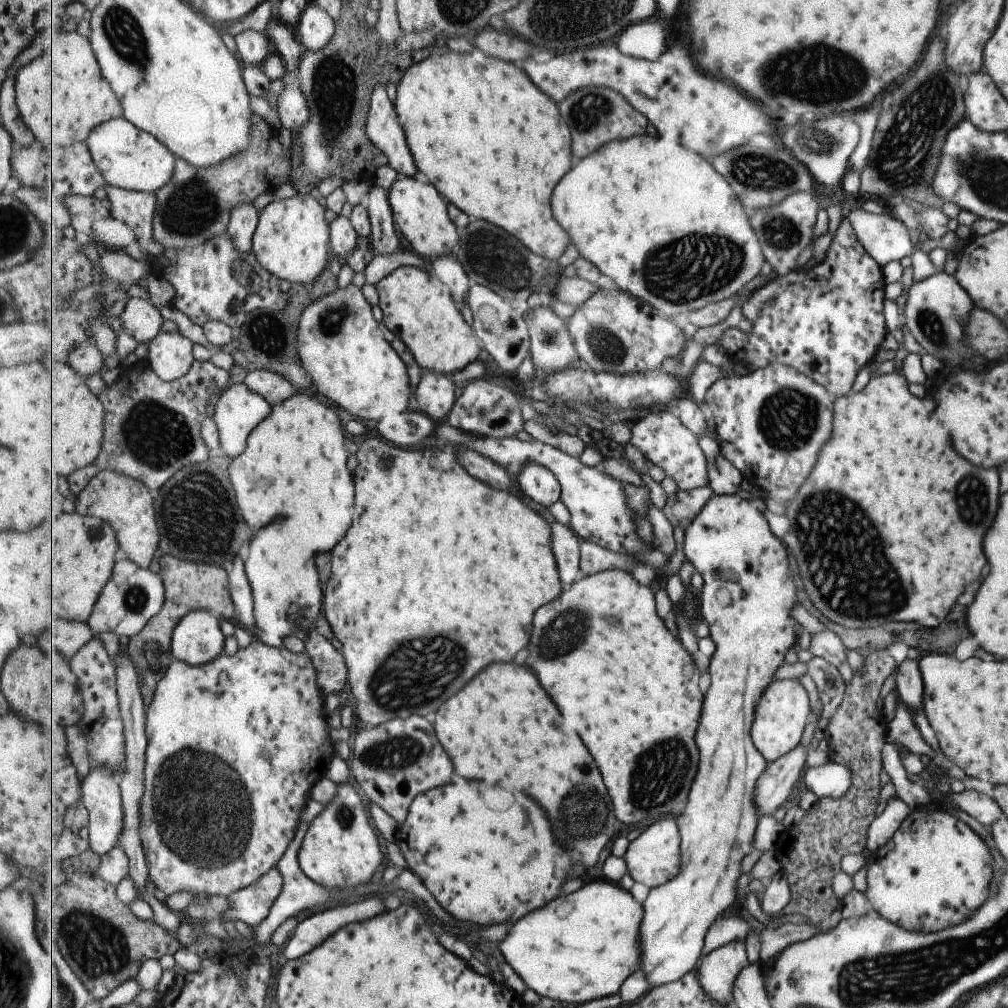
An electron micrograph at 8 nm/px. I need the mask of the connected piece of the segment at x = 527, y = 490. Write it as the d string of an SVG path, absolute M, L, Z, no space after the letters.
M531 463L520 470L516 480L525 495L548 508L563 500L560 480L549 467Z

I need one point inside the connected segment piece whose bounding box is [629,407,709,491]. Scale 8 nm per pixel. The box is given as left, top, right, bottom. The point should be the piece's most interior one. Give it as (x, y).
(661, 436)

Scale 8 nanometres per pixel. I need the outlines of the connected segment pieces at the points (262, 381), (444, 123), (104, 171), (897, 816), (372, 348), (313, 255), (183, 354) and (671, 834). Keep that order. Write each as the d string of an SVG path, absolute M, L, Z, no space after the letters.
M255 369L247 372L243 382L253 392L260 394L273 405L285 402L289 396L293 396L291 382L285 380L284 376L270 370Z
M449 52L449 54L437 54L429 56L406 69L404 74L395 85L395 100L393 108L397 110L399 122L405 128L413 158L417 162L417 168L433 182L437 184L437 190L441 190L441 194L445 194L445 198L449 202L453 202L455 206L459 206L465 214L475 216L479 220L487 220L491 224L497 224L501 228L505 228L513 236L519 238L525 243L528 249L535 254L541 255L544 260L556 261L561 258L561 254L567 250L567 246L573 241L570 234L560 225L560 222L553 218L551 214L551 194L555 190L555 186L559 184L559 180L571 170L571 132L567 122L563 120L559 106L553 104L553 100L543 94L531 80L529 76L523 72L523 68L515 66L513 62L507 62L497 57L488 57L483 52L471 52L471 54L457 54L457 52Z
M117 117L96 126L86 142L97 168L107 184L130 191L156 193L172 180L177 156L156 136L136 127L124 117Z
M899 797L887 799L882 813L873 819L869 827L866 848L874 850L885 844L909 811L908 806Z
M352 283L346 287L337 285L336 289L315 299L303 309L305 312L302 312L297 342L305 370L315 378L317 388L325 396L329 392L329 400L350 412L350 417L380 421L392 413L404 413L409 410L407 406L411 398L411 380L407 364L401 360L401 356L381 332L371 307L362 288L357 288Z
M297 194L273 201L260 211L258 225L252 240L252 252L257 255L258 261L271 274L276 274L281 280L309 284L317 280L317 276L323 272L323 268L327 267L331 260L327 258L329 249L332 249L330 224L327 224L327 218L325 218L325 207L321 206L313 196Z
M160 332L152 341L146 344L149 346L148 357L143 357L143 359L147 359L150 367L166 381L180 379L182 376L185 376L194 365L193 342L179 333Z
M673 818L654 822L653 826L642 829L641 834L630 843L624 856L628 866L628 874L639 884L648 886L654 890L657 887L667 885L682 869L682 838L679 834L679 826Z

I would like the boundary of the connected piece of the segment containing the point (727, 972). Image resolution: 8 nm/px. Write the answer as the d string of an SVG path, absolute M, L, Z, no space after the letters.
M745 941L727 943L702 958L697 968L700 984L720 1005L733 1005L735 979L749 963Z

